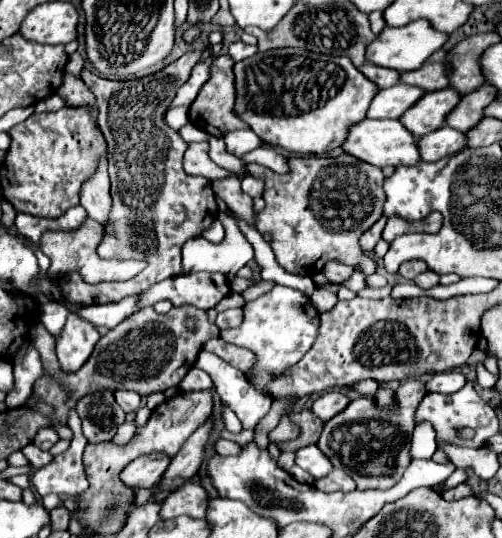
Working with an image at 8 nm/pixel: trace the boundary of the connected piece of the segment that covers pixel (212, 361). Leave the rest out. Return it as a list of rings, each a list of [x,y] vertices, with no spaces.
[[[200,352],[194,366],[210,374],[216,394],[236,412],[244,428],[254,428],[268,414],[272,396],[256,392],[256,388],[252,388],[252,384],[240,370],[236,370],[216,354]]]

